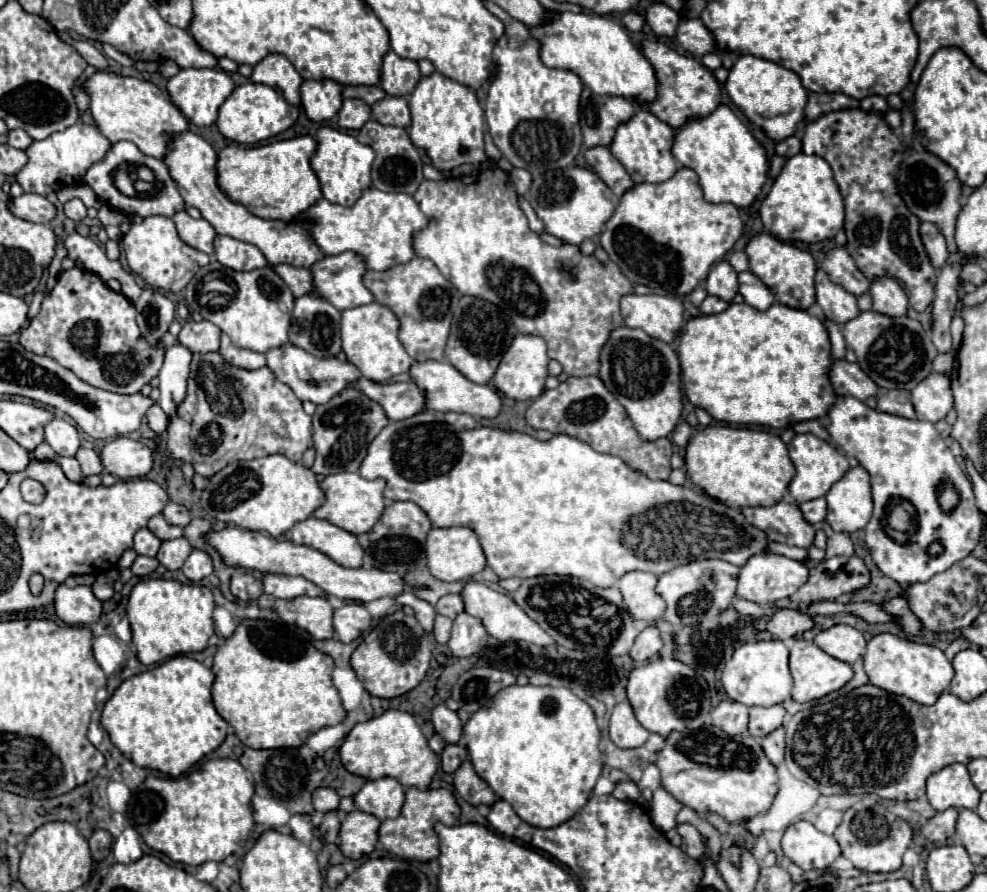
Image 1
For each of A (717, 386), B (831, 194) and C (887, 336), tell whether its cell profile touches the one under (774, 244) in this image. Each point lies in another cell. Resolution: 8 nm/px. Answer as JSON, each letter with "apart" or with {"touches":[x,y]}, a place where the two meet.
{"A":{"touches":[790,307]},"B":{"touches":[777,237]},"C":"apart"}

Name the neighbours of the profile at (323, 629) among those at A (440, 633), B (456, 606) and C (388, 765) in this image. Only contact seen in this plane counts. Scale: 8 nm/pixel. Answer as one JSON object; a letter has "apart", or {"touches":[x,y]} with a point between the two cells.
{"A":"apart","B":"apart","C":"apart"}

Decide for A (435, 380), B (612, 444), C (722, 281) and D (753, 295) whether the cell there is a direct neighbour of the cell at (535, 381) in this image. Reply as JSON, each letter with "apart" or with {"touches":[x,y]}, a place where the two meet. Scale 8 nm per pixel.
{"A":{"touches":[496,388]},"B":{"touches":[536,397]},"C":"apart","D":"apart"}

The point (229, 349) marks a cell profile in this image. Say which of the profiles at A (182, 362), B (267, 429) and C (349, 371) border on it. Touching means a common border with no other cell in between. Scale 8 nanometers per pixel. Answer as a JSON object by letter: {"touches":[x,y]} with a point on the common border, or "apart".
{"A":"apart","B":{"touches":[237,366]},"C":{"touches":[265,359]}}

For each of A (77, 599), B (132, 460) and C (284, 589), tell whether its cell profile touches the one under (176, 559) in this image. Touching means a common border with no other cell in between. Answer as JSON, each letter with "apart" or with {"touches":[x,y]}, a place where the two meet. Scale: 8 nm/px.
{"A":"apart","B":"apart","C":"apart"}

